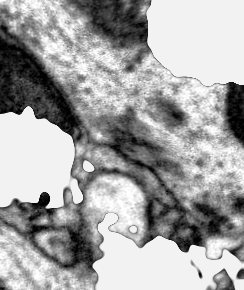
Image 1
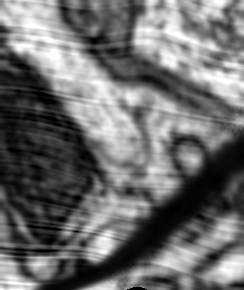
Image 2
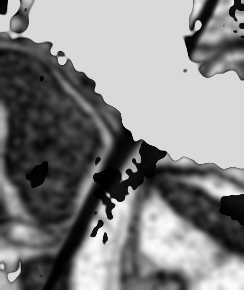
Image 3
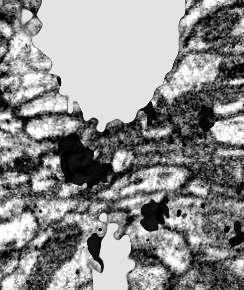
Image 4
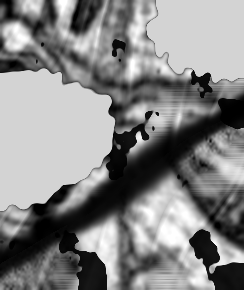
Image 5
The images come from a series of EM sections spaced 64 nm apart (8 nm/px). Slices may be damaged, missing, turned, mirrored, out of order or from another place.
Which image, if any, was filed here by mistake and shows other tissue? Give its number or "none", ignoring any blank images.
4

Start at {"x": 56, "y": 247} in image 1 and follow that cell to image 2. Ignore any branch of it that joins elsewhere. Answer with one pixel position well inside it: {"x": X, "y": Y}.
{"x": 40, "y": 266}

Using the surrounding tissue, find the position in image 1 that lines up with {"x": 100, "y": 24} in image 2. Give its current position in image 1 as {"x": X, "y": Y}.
{"x": 92, "y": 6}

